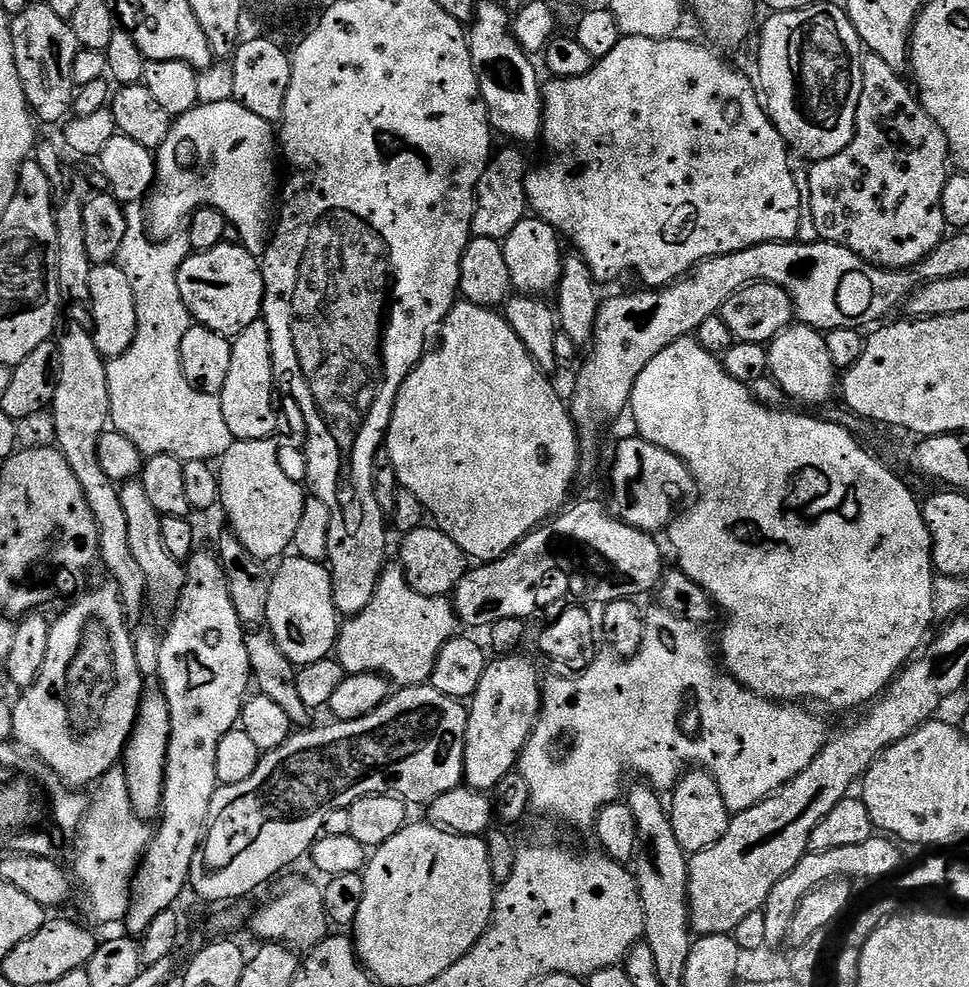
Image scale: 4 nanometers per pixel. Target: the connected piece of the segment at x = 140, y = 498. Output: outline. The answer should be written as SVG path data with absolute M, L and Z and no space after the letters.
M139 479L121 484L119 489L122 498L122 511L126 514L130 550L134 554L135 560L138 561L138 567L146 573L151 607L161 608L165 614L171 613L175 609L176 603L180 601L180 595L186 582L184 564L170 558L170 550L166 550L166 546L162 542L160 512L154 510L146 490L142 490Z

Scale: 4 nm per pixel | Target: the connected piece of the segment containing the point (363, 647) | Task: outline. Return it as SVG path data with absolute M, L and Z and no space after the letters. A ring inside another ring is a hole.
M388 562L374 598L370 598L370 606L339 625L334 659L349 676L379 672L396 686L427 685L442 646L457 634L458 617L453 601L448 596L418 594L408 584L404 565Z

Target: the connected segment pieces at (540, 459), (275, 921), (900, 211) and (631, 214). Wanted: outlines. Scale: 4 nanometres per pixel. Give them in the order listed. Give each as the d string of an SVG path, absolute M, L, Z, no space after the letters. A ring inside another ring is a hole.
M457 302L444 319L439 329L440 345L436 349L425 351L424 357L416 363L416 368L402 382L398 390L396 405L392 411L392 421L386 437L386 454L392 463L391 475L396 476L399 487L410 490L418 502L422 502L425 513L434 519L435 527L447 534L457 546L464 551L465 557L476 562L497 560L504 556L524 537L535 532L549 518L555 517L569 503L568 491L572 483L578 480L580 466L580 440L576 437L576 424L572 421L569 405L556 393L549 377L530 358L526 346L522 346L522 338L514 334L514 330L499 311L483 308L477 304Z
M292 876L279 881L280 889L252 916L252 932L257 941L284 944L290 949L307 954L330 935L330 921L324 905L321 885L312 880L299 880Z
M865 51L860 57L860 69L862 70L862 90L860 91L858 110L856 111L856 132L852 135L850 146L846 146L846 150L834 154L834 158L815 161L808 168L810 210L814 214L816 235L821 241L837 244L854 254L858 254L865 262L874 264L878 268L912 270L946 239L946 225L944 222L944 211L942 210L942 190L946 186L950 175L948 139L944 131L936 125L934 118L930 118L930 114L926 114L926 110L920 105L917 93L910 87L909 81L907 79L904 81L905 77L901 73L895 72L883 58L878 58L878 54Z
M631 34L625 35L606 54L606 58L595 61L586 74L569 80L549 79L543 85L544 131L543 143L548 143L556 161L545 168L536 168L524 177L529 209L539 219L554 226L565 241L572 240L575 251L590 268L593 280L616 280L623 272L637 272L641 285L652 290L668 287L685 274L709 260L712 256L725 256L738 250L753 248L759 244L773 242L792 242L796 240L800 225L800 195L794 182L793 165L788 164L790 149L782 134L772 124L758 95L758 88L740 72L735 72L722 57L700 44L691 44L681 38L655 40Z

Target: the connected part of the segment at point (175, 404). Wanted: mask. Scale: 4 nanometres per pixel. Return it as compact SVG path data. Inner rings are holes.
M140 204L127 205L124 217L126 238L122 238L115 263L119 264L122 274L130 278L130 290L134 290L134 306L138 310L138 330L130 350L107 361L111 427L126 434L126 438L130 438L130 442L134 442L134 446L138 446L145 457L170 454L182 461L219 461L234 442L230 426L226 426L226 418L222 418L220 401L210 394L194 390L194 386L186 382L186 374L182 374L182 338L186 338L186 330L194 327L194 321L186 302L182 302L182 290L178 290L178 270L193 251L192 243L184 234L156 243L148 235L145 209Z

